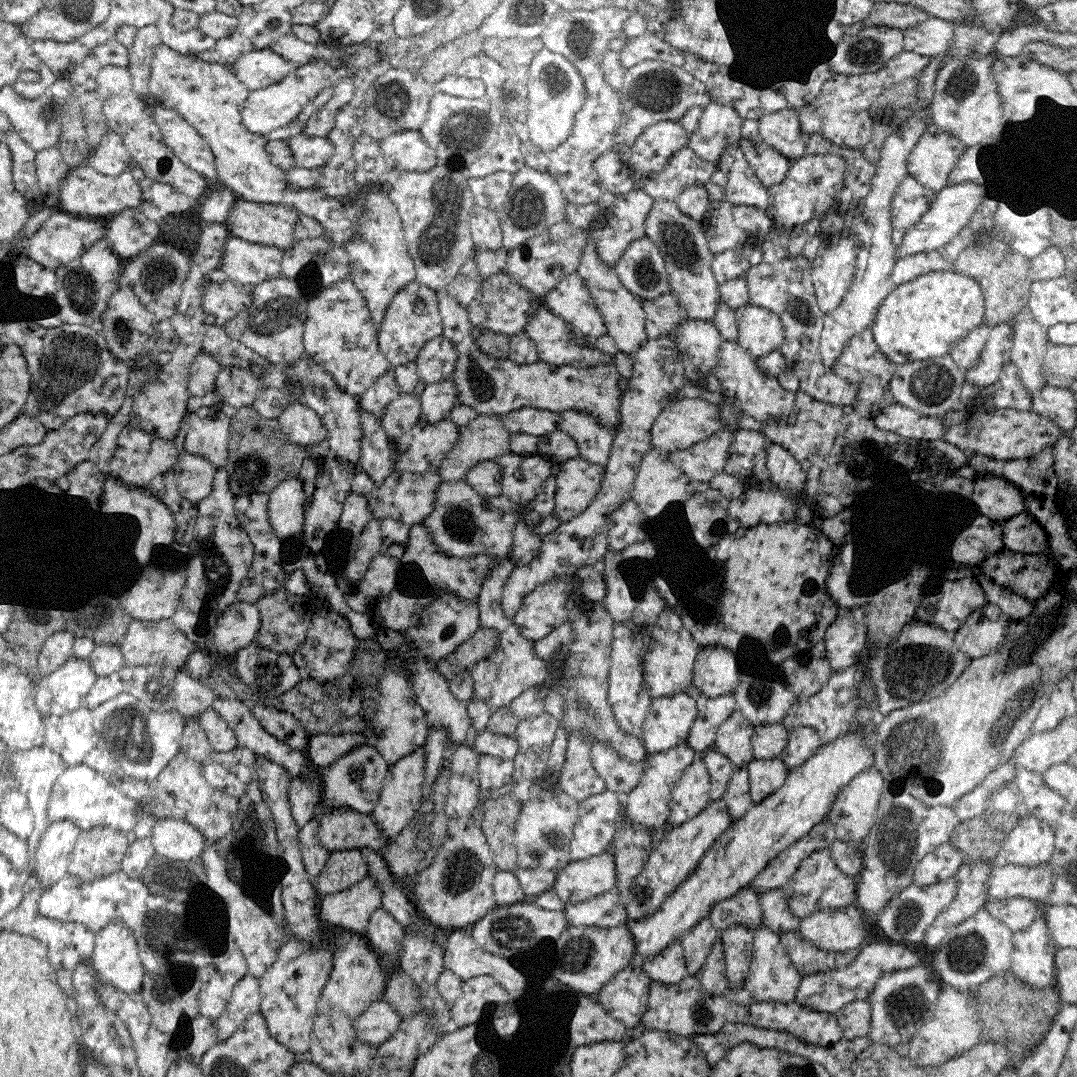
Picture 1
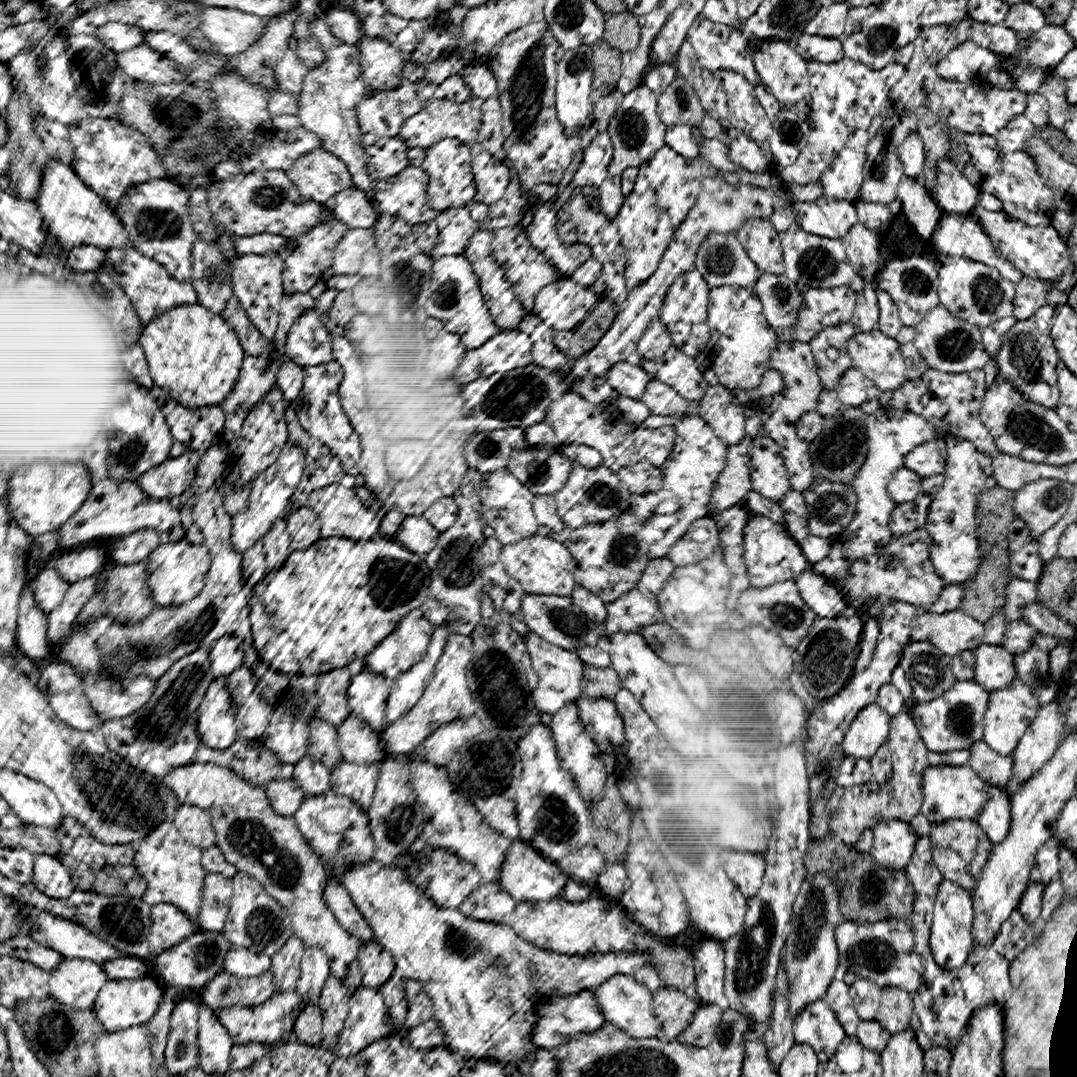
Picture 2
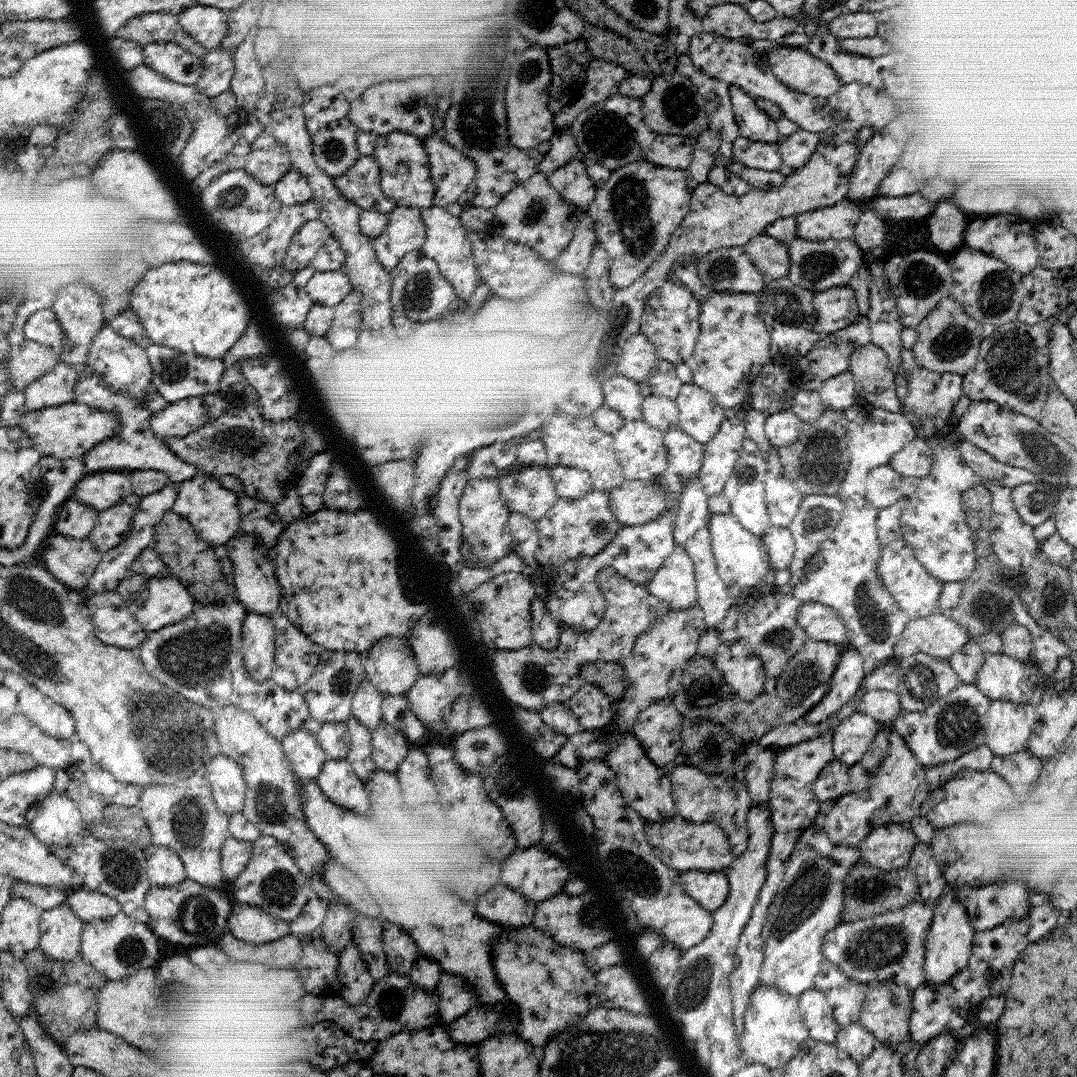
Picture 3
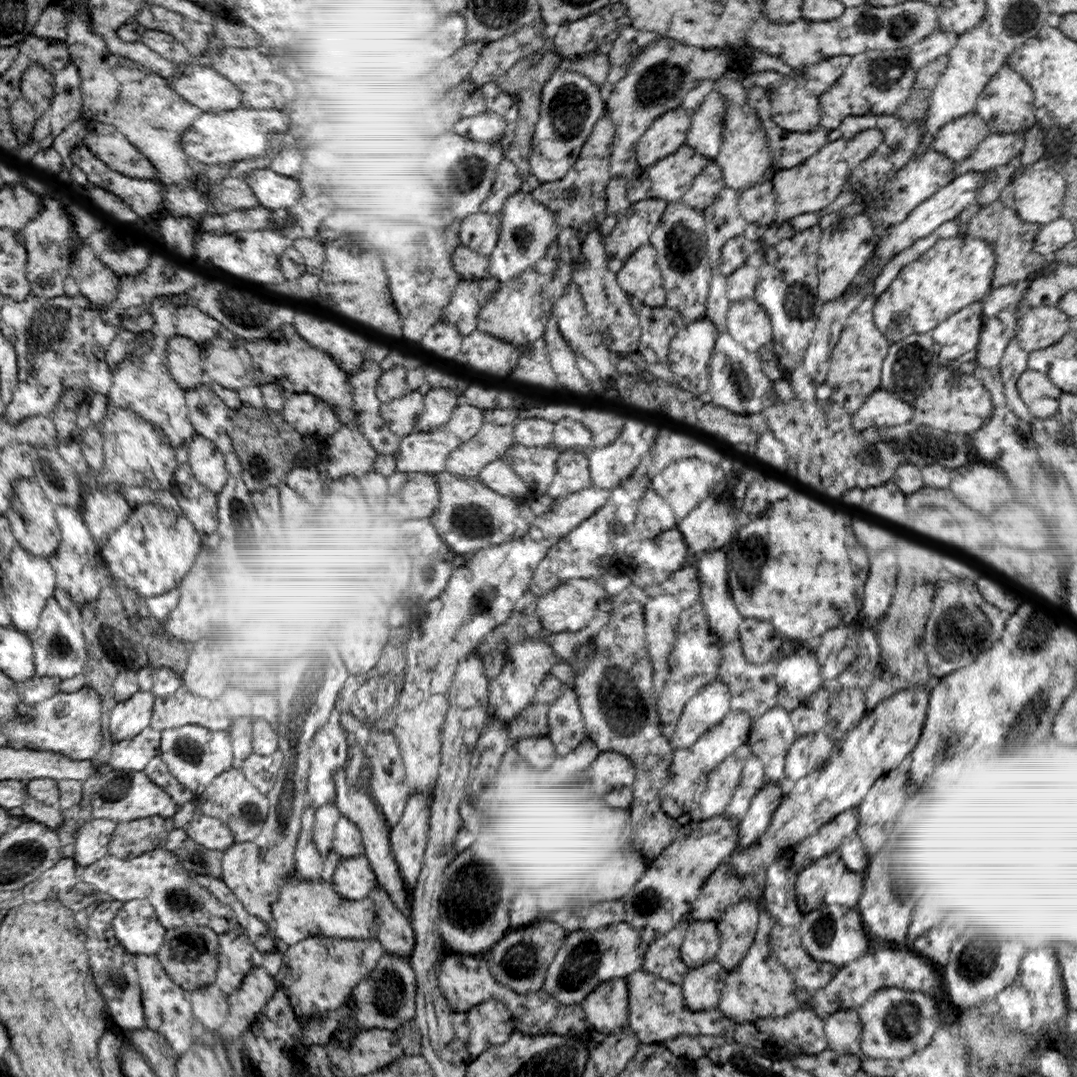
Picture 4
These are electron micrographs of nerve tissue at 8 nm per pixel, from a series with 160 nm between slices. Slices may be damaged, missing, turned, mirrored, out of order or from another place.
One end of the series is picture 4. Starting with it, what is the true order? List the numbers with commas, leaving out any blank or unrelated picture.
4, 1, 3, 2

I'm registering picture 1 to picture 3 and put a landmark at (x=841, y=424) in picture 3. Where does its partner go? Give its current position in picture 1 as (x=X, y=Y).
(x=230, y=421)

